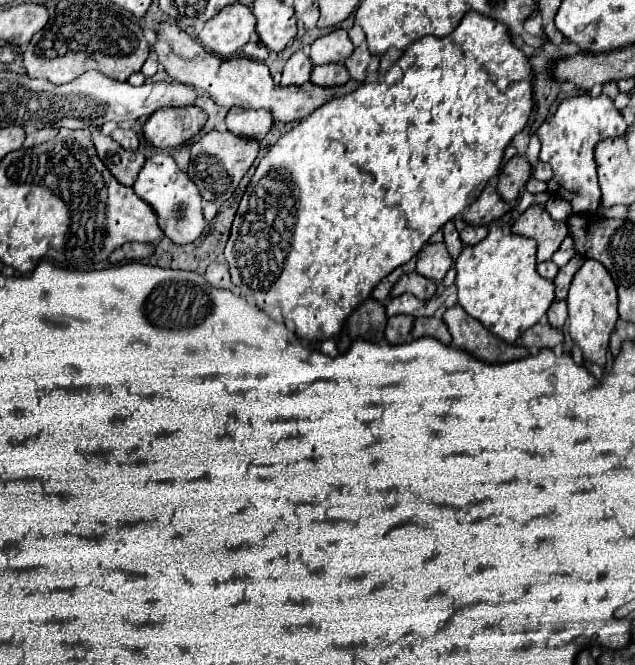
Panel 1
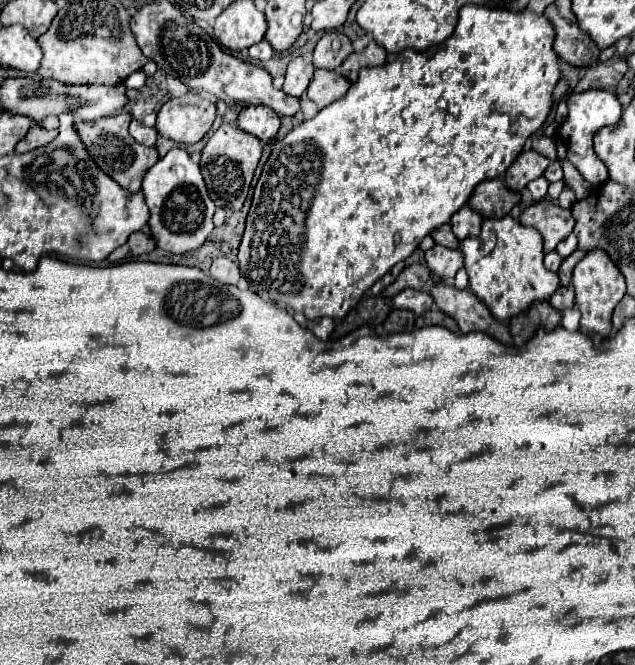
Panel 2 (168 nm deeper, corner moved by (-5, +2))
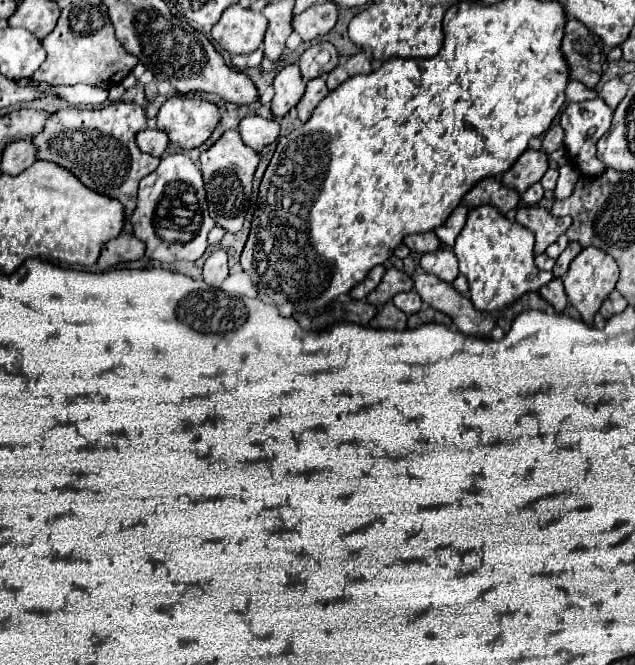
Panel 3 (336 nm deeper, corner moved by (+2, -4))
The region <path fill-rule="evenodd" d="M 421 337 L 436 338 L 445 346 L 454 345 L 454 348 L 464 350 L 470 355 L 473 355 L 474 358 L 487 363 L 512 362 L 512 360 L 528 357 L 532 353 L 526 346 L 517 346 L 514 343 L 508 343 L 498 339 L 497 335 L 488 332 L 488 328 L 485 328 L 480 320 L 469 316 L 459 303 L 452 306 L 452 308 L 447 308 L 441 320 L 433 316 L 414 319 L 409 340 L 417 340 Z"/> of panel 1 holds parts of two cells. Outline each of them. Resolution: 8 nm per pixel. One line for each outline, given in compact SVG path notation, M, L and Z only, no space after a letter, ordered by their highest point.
M459 303L447 308L443 319L452 336L454 348L464 350L474 358L487 363L506 363L528 357L532 352L526 346L504 342L488 332L480 320L469 316Z
M433 316L414 319L409 340L417 340L421 337L436 338L445 346L452 345L452 336L447 324L444 320Z

